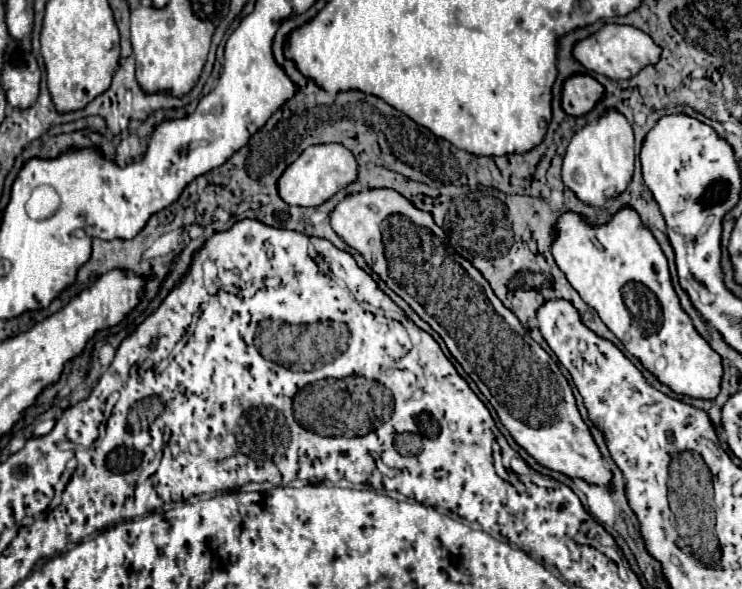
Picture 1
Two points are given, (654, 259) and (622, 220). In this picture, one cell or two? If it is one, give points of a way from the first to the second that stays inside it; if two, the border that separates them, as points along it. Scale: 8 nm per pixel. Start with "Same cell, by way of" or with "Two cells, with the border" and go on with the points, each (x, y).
Same cell, by way of (642, 237)

